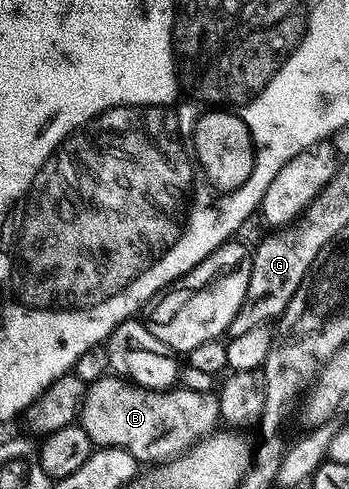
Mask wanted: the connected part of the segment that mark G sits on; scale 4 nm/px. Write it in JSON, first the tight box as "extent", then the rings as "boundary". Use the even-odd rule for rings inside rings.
{"extent":[230,209,333,336],"boundary":[[[326,209],[322,216],[314,216],[314,220],[298,218],[289,226],[279,227],[271,231],[274,232],[271,236],[266,236],[259,242],[258,249],[255,247],[250,257],[248,290],[244,294],[240,310],[236,310],[236,318],[232,318],[230,323],[230,336],[244,334],[247,330],[252,330],[252,326],[269,325],[289,309],[294,295],[307,283],[314,260],[320,255],[322,248],[330,243],[333,228],[333,213]]]}

